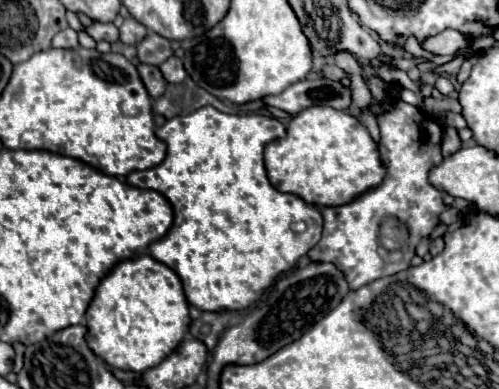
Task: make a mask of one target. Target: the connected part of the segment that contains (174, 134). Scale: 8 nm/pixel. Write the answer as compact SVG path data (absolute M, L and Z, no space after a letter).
M204 106L192 114L166 120L166 124L156 130L156 136L168 144L164 162L150 170L132 172L126 178L130 186L164 194L174 208L174 226L164 238L150 246L150 256L170 266L180 276L192 306L210 312L248 308L268 286L272 286L278 274L290 270L310 248L314 248L322 232L320 210L294 194L278 192L266 176L262 158L264 146L286 136L284 124L272 116L224 114L212 106Z

